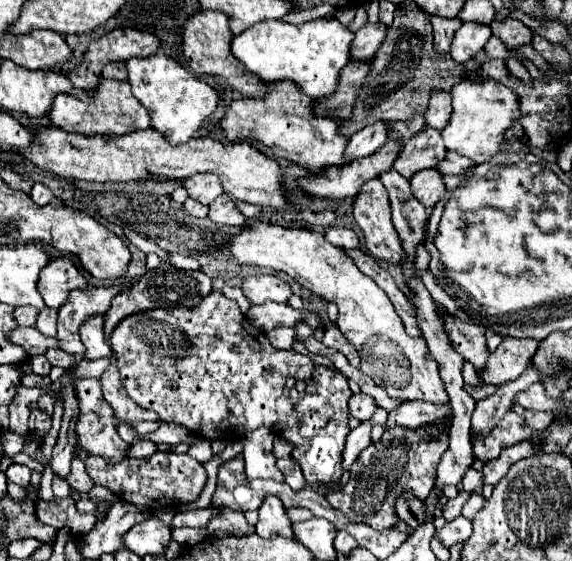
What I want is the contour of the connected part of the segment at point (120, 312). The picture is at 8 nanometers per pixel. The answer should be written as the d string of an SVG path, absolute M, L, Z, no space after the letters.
M161 261L157 269L147 271L139 281L135 281L131 287L123 289L113 301L109 311L105 313L105 339L109 339L111 331L117 327L117 323L133 313L139 311L149 311L149 309L159 309L159 307L197 307L203 297L211 293L211 279L203 271L181 271L175 269L173 265Z

